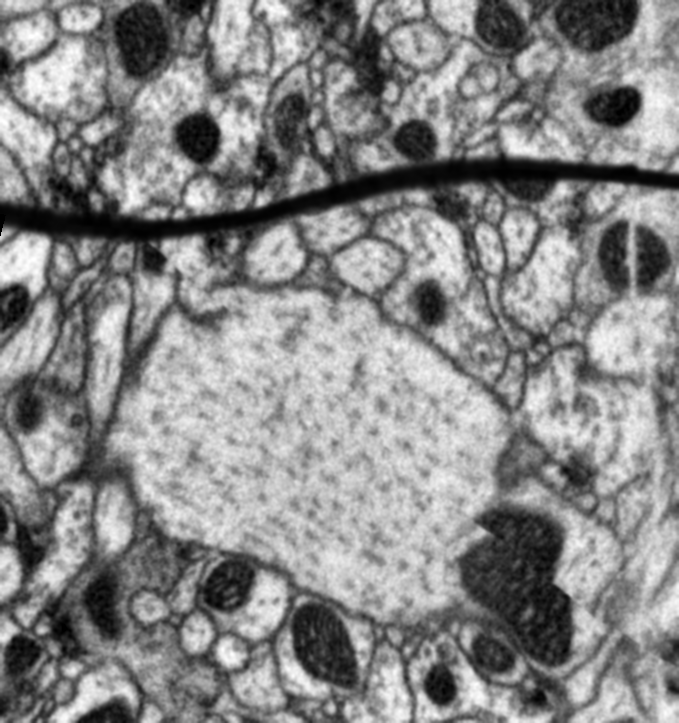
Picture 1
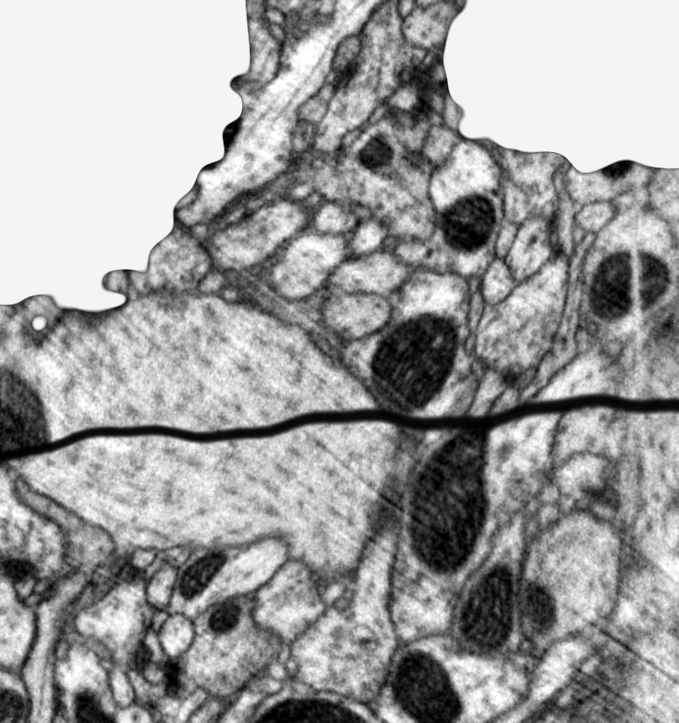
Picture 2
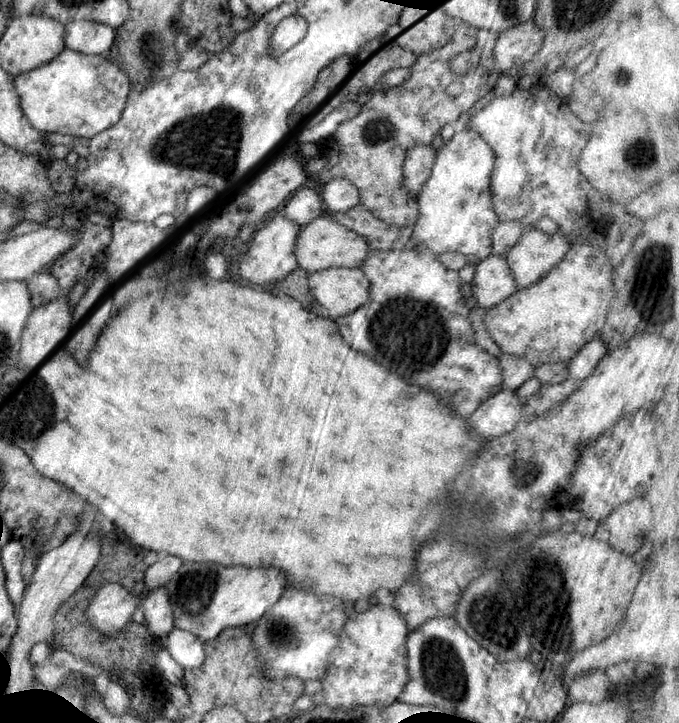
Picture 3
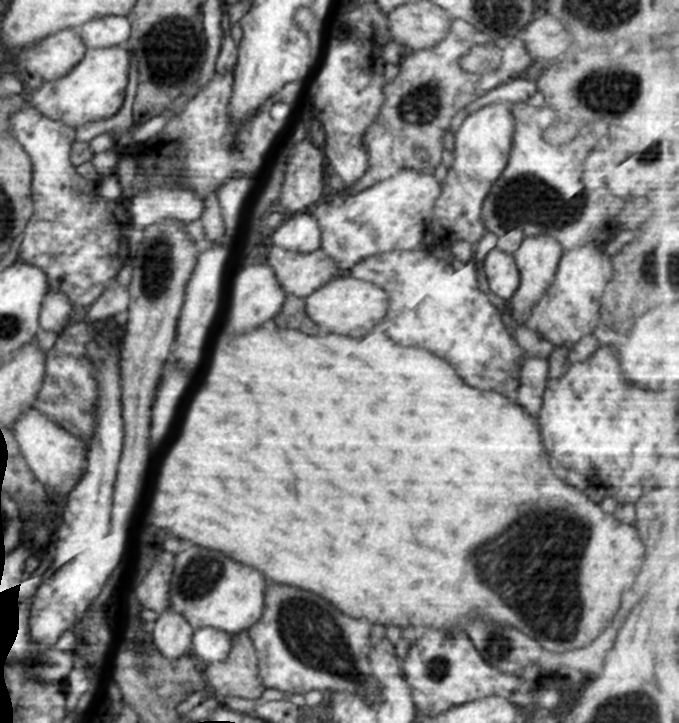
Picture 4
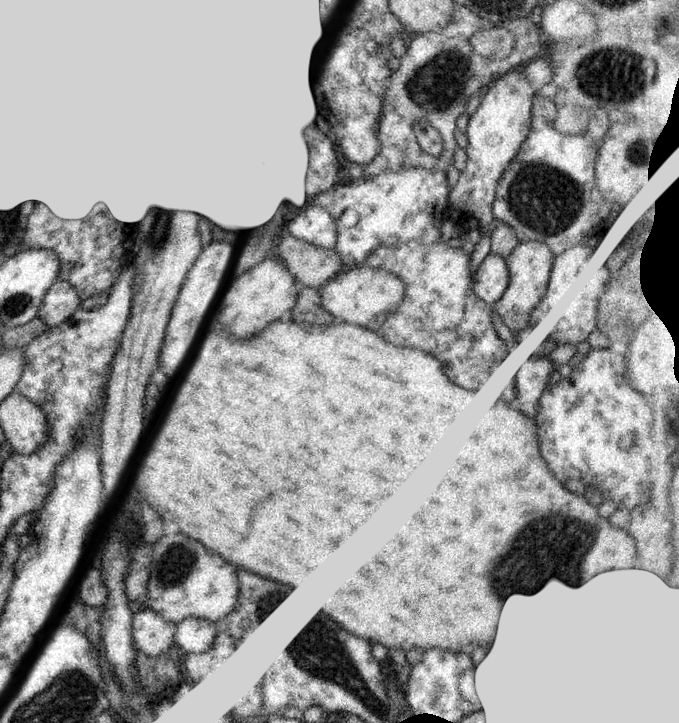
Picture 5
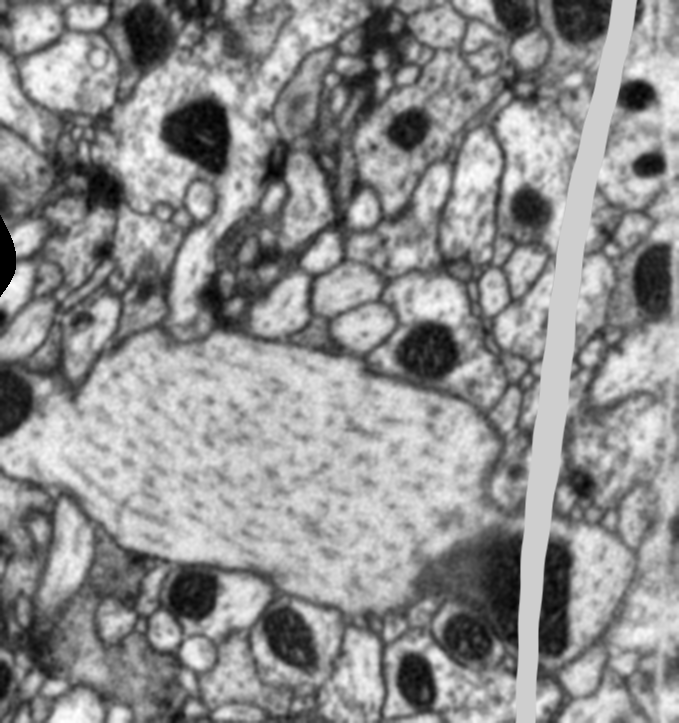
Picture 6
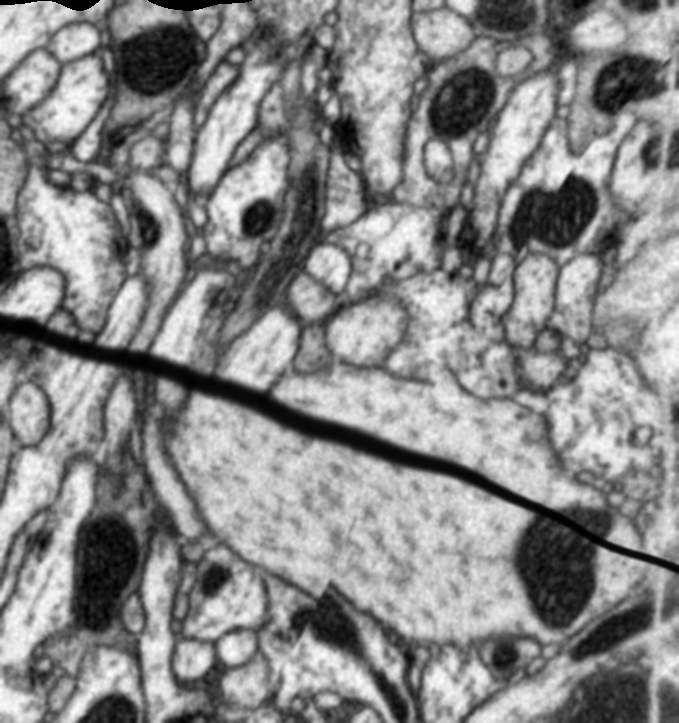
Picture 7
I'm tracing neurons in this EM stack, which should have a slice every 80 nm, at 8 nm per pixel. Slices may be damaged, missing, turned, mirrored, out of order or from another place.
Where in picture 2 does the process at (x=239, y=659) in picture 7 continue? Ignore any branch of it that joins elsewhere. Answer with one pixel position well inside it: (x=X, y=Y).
(x=177, y=636)

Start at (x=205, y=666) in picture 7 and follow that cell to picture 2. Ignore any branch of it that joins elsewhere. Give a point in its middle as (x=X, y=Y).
(x=159, y=589)

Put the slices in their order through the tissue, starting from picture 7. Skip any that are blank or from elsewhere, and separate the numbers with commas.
7, 5, 4, 1, 6, 3, 2

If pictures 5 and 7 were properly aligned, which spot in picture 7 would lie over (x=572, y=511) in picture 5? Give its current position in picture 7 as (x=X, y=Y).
(x=575, y=506)

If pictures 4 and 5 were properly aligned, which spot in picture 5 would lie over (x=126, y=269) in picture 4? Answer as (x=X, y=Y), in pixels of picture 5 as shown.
(x=126, y=258)

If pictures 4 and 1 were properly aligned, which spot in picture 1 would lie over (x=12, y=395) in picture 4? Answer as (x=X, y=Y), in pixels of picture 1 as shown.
(x=14, y=378)

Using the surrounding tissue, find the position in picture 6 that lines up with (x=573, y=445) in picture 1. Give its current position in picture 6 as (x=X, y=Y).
(x=588, y=457)

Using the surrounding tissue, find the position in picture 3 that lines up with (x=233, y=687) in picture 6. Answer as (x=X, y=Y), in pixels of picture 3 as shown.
(x=227, y=689)

